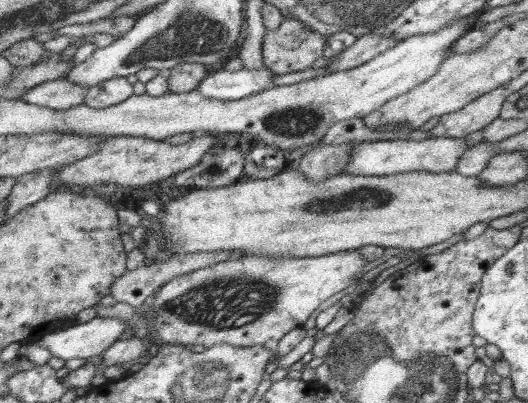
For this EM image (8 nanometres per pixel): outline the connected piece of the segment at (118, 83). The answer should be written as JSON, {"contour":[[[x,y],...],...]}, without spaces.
{"contour":[[[114,77],[88,87],[86,103],[95,109],[117,105],[133,95],[133,84],[124,77]]]}

